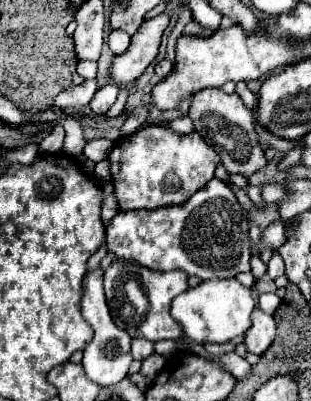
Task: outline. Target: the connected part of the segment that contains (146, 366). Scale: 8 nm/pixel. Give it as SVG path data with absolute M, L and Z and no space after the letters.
M153 353L151 357L147 357L145 361L143 361L143 365L141 365L141 373L145 375L145 377L149 377L149 379L155 379L155 375L165 367L165 357L163 355L159 355L159 353Z

